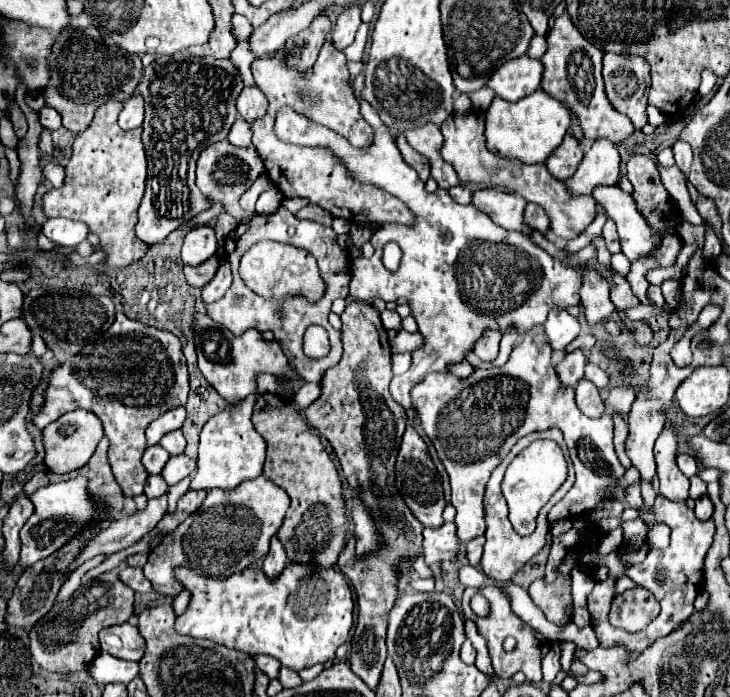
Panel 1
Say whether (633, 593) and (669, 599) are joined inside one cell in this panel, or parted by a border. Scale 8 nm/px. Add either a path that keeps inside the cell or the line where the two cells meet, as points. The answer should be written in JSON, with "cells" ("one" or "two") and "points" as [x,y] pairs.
{"cells":"two","points":[[654,596],[654,598],[656,598],[656,600],[659,602]]}

